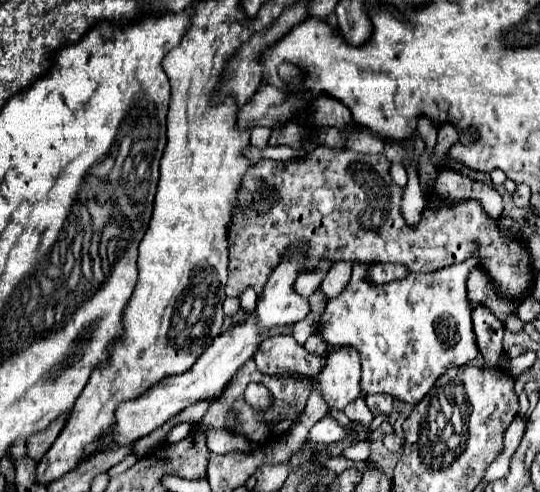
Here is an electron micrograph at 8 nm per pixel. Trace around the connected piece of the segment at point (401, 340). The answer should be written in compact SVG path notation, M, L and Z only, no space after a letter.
M475 251L470 258L453 265L449 269L439 269L437 273L409 273L409 277L401 281L393 281L389 285L369 285L365 281L365 269L369 265L355 263L353 277L349 289L341 293L341 297L327 303L325 311L317 321L317 331L325 341L333 345L351 345L357 349L361 357L361 389L365 395L369 393L385 393L393 399L405 403L419 403L427 391L435 385L435 381L451 367L463 367L473 361L479 353L475 343L475 333L471 329L471 309L467 303L467 273L479 265L479 253Z

